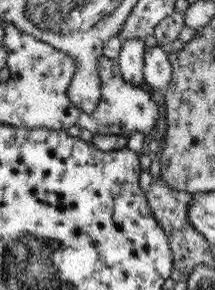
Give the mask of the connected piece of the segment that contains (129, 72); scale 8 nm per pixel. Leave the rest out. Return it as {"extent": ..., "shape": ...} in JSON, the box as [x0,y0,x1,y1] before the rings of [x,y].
{"extent":[117,37,145,85],"shape":[[[129,37],[120,44],[120,51],[117,56],[117,64],[123,81],[137,85],[143,85],[143,53],[145,44],[137,37]]]}

